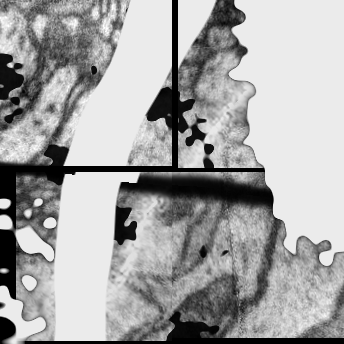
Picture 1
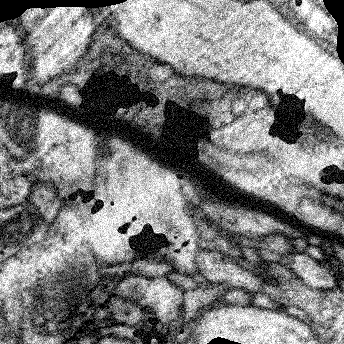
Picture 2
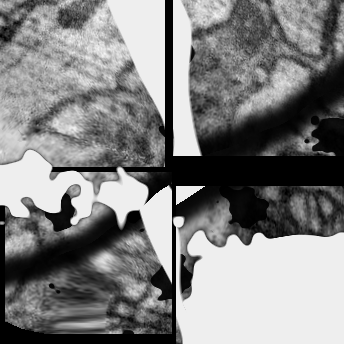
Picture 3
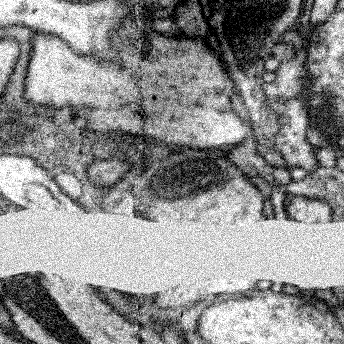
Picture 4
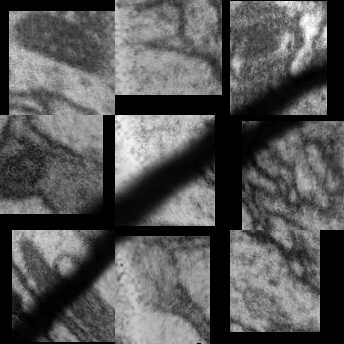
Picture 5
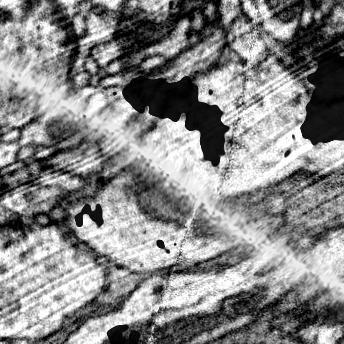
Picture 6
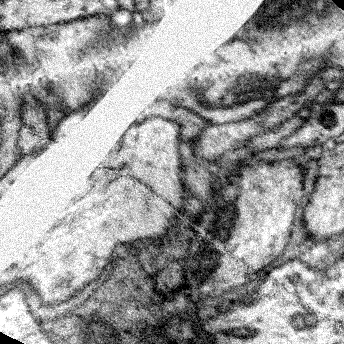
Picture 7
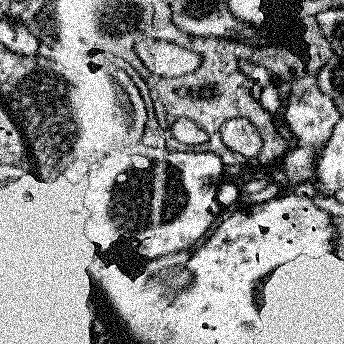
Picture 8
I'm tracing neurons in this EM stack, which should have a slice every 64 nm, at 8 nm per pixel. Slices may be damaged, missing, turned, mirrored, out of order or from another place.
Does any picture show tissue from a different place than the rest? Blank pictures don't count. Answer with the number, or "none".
8

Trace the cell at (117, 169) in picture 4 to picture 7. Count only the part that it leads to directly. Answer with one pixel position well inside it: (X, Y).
(169, 280)

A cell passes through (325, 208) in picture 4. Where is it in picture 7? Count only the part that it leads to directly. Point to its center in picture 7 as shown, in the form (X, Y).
(332, 120)

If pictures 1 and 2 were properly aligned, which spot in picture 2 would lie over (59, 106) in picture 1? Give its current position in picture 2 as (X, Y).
(121, 280)

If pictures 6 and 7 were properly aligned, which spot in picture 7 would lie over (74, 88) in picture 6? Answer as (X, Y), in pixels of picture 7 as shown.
(156, 15)

